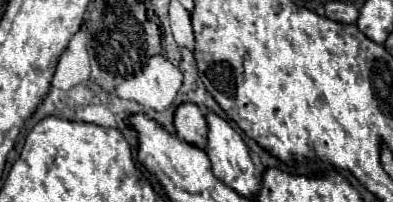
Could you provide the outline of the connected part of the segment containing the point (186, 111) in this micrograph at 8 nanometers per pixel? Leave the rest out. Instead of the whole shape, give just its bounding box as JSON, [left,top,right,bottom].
[175,104,209,148]

